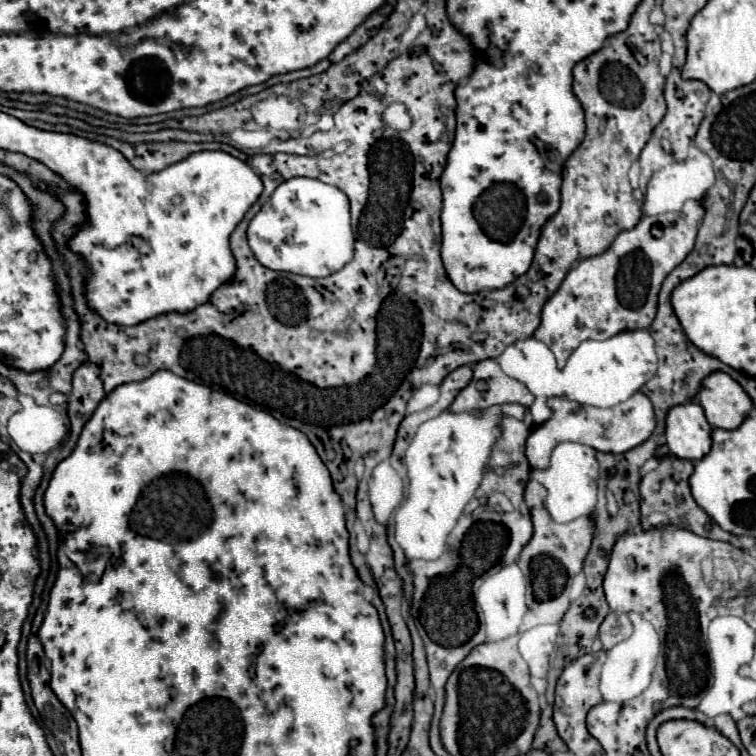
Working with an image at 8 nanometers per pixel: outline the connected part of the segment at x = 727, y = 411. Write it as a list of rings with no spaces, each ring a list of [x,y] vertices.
[[[715,371],[703,379],[699,397],[707,421],[719,429],[737,429],[753,409],[753,401],[745,389],[723,371]]]

